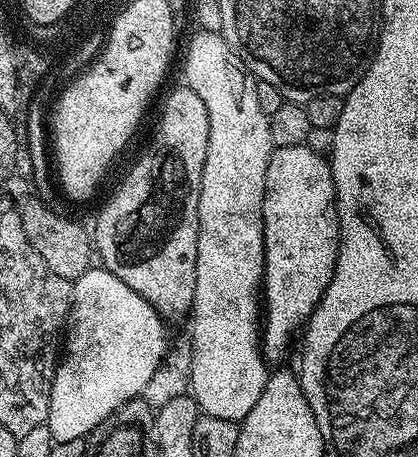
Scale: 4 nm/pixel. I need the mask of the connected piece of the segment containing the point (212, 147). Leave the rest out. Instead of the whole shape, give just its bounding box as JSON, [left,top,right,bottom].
[183,30,273,424]

